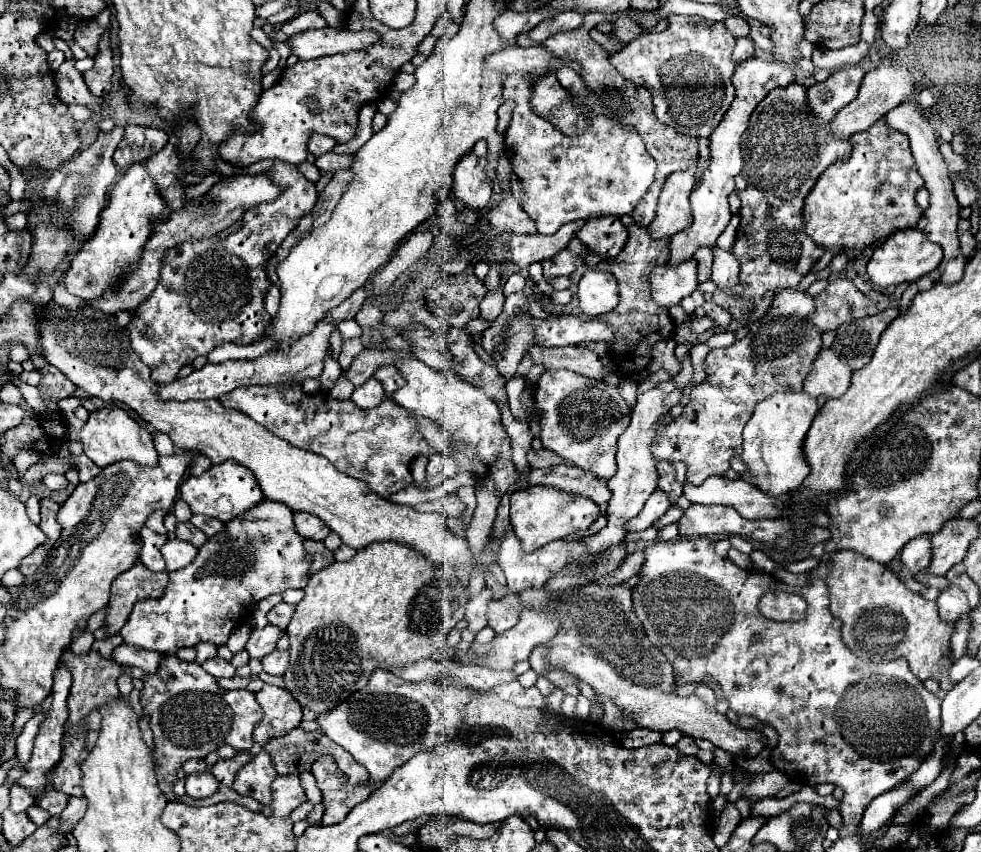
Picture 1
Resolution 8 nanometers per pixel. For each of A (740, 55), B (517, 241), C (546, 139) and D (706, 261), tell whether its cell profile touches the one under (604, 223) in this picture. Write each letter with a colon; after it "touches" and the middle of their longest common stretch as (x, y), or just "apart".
A: apart
B: touches (581, 228)
C: touches (601, 216)
D: apart

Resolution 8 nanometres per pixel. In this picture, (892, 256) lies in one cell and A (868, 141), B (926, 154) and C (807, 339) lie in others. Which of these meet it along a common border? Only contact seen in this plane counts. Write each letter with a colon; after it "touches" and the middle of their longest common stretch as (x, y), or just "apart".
A: touches (895, 232)
B: touches (937, 243)
C: apart

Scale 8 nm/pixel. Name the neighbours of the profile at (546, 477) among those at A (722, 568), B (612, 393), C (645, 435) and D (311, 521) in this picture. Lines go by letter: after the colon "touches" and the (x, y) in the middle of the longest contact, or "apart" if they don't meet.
A: apart
B: touches (589, 471)
C: touches (610, 490)
D: apart

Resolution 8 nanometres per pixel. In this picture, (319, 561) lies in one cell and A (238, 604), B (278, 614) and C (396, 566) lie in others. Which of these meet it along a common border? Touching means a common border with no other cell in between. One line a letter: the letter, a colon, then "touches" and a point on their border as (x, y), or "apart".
A: touches (308, 556)
B: apart
C: touches (322, 568)

